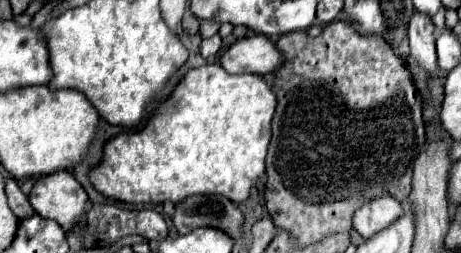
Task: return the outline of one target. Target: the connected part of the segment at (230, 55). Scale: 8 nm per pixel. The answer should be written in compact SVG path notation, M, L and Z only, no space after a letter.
M262 34L234 42L220 58L222 68L230 74L270 74L278 70L282 62L284 58L278 52L276 44Z

